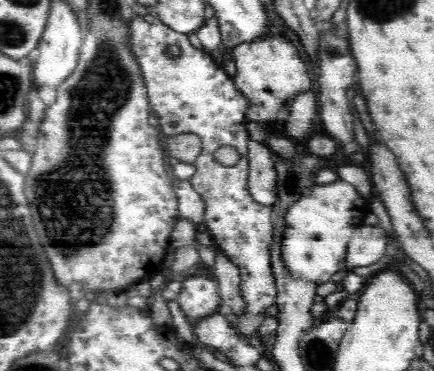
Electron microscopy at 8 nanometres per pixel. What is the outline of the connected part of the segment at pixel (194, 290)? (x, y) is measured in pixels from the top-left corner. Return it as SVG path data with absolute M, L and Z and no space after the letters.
M203 276L182 277L182 288L176 300L191 323L205 319L222 307L217 282Z

